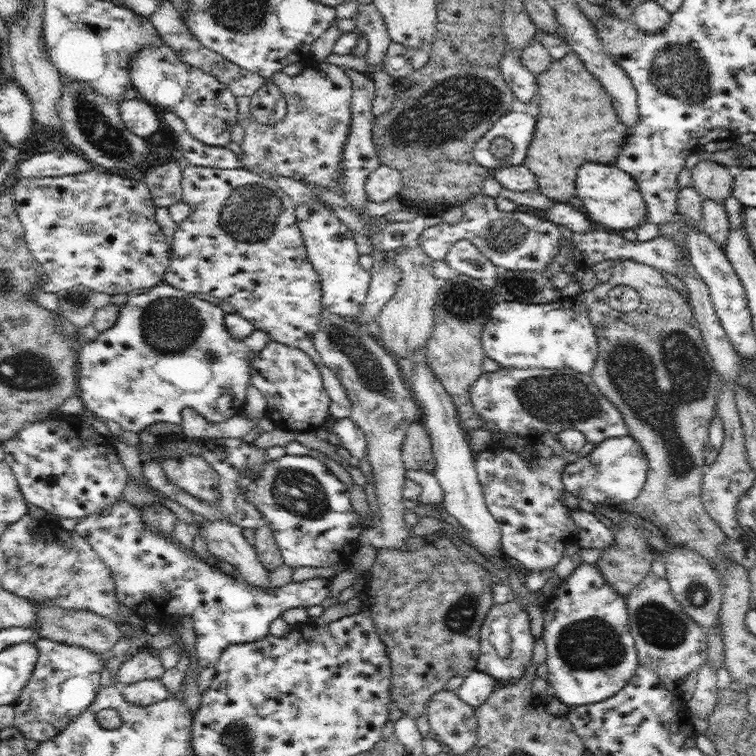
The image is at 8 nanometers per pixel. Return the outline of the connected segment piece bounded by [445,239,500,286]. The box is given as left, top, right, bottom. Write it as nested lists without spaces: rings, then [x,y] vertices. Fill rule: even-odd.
[[[458,240],[445,257],[445,262],[456,272],[482,280],[486,286],[496,285],[498,270],[491,260],[468,240]]]

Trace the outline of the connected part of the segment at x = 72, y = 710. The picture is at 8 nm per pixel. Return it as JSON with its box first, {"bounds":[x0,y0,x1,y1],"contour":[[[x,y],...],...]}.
{"bounds":[14,638,105,743],"contour":[[[38,638],[39,656],[32,676],[14,700],[15,728],[25,737],[41,743],[56,737],[94,702],[100,688],[100,674],[105,669],[101,654],[80,646]]]}

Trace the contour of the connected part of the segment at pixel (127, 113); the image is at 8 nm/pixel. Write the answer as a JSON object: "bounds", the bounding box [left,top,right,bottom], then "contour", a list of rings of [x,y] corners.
{"bounds":[119,98,160,138],"contour":[[[142,98],[125,100],[119,104],[123,125],[141,138],[150,137],[158,131],[160,122],[154,108]]]}

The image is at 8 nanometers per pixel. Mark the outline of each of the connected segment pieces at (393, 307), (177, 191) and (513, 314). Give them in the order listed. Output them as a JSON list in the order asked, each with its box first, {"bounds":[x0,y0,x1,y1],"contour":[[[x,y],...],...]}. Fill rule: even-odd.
[{"bounds":[377,245,441,359],"contour":[[[419,245],[404,247],[400,250],[401,252],[394,258],[399,272],[402,273],[402,280],[398,282],[390,302],[382,307],[378,315],[380,336],[377,339],[391,355],[401,359],[423,349],[427,343],[426,340],[430,338],[434,324],[434,306],[441,283],[433,273],[434,260],[430,259]]]},{"bounds":[144,159,182,208],"contour":[[[175,159],[151,166],[144,183],[154,198],[156,208],[182,204],[181,189],[182,164]]]},{"bounds":[481,296,598,374],"contour":[[[577,296],[561,297],[546,304],[518,304],[500,302],[494,305],[490,318],[484,324],[481,343],[486,357],[495,360],[500,367],[561,369],[570,367],[582,374],[591,374],[598,359],[598,338],[588,316],[586,304]]]}]

